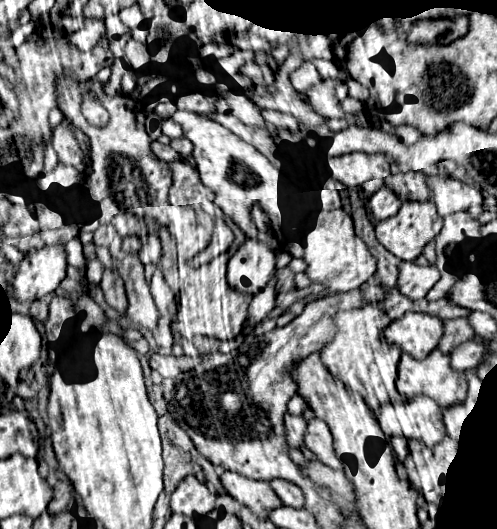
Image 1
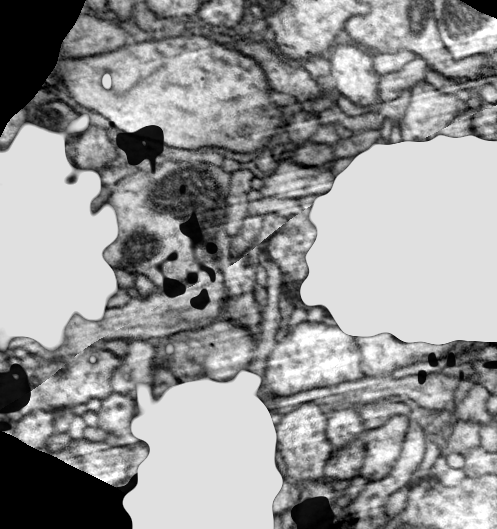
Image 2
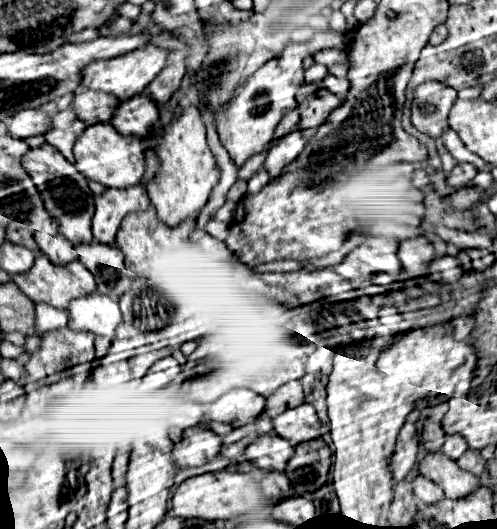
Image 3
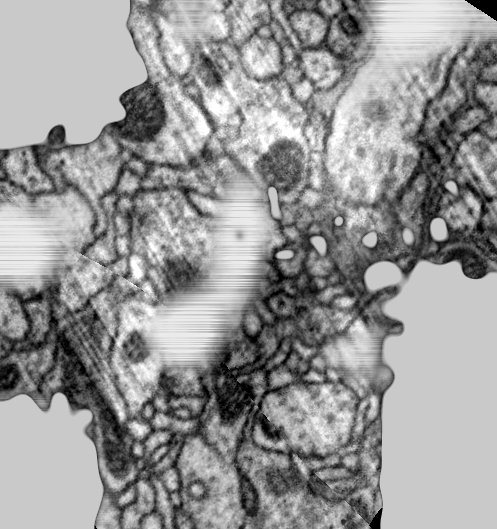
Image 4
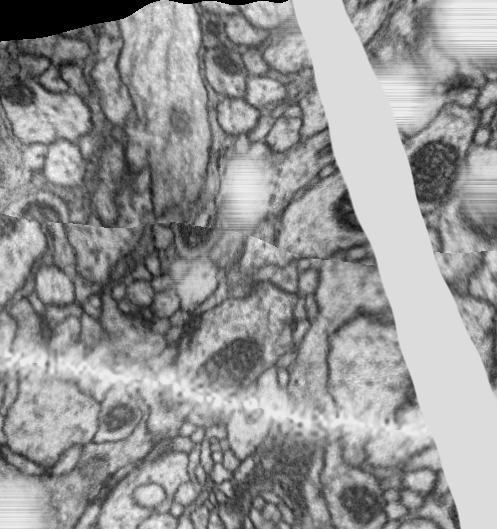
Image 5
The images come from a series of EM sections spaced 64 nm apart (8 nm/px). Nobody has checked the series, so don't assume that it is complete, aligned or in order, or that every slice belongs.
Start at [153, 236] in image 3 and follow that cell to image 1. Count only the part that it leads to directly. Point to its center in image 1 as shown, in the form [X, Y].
[357, 357]

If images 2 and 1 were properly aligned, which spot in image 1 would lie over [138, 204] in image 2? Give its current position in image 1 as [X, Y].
[224, 442]

